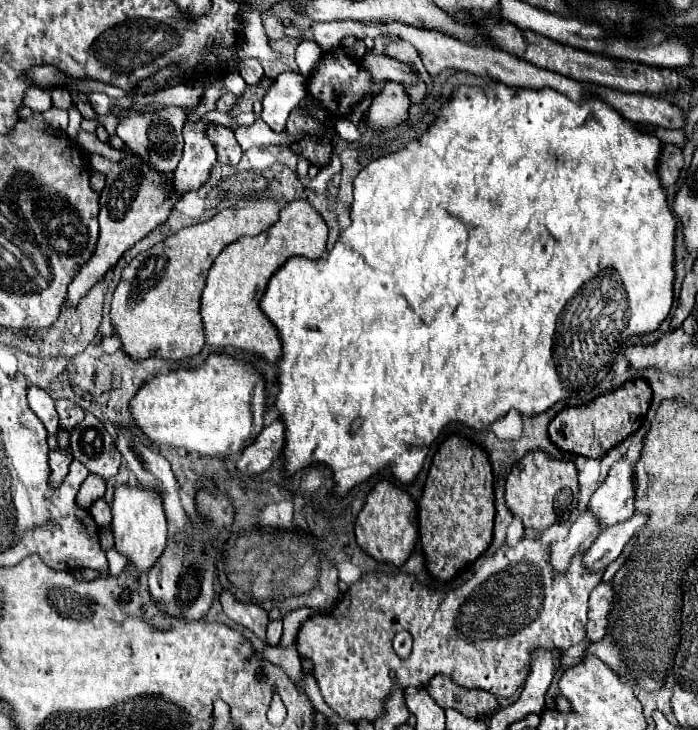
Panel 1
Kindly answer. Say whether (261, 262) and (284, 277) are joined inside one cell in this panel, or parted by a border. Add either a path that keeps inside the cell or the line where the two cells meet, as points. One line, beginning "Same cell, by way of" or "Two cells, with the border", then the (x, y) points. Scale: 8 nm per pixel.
Two cells, with the border (262, 310), (260, 303), (272, 275), (288, 259), (296, 255), (306, 256), (310, 259), (319, 258)

